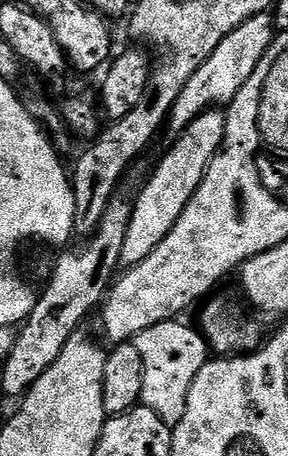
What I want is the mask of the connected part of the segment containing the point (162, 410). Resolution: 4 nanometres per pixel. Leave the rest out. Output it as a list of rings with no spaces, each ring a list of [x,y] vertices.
[[[183,320],[163,321],[154,327],[146,327],[134,338],[138,352],[142,354],[144,375],[142,377],[143,408],[154,411],[164,422],[176,426],[186,415],[186,395],[190,395],[190,387],[202,371],[202,367],[210,360],[210,350],[203,333],[199,328],[183,325]]]

